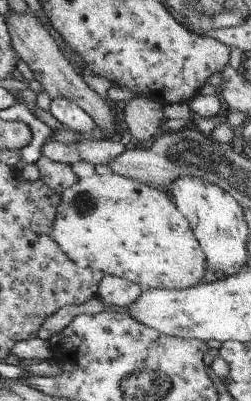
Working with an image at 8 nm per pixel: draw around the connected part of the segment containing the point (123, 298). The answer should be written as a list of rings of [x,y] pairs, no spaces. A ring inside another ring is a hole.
[[[103,274],[97,285],[97,297],[110,305],[129,306],[141,294],[142,288],[127,279]]]

